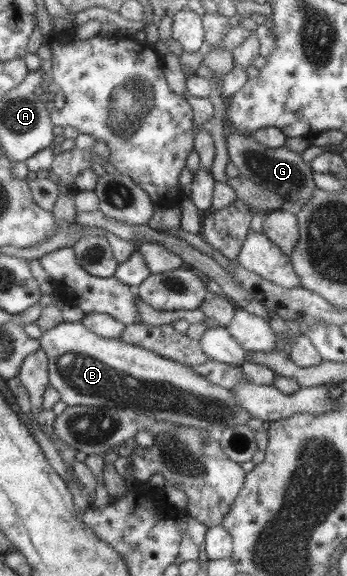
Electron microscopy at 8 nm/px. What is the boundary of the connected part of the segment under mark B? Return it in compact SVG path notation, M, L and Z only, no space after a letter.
M80 322L58 323L52 329L41 332L38 341L39 347L47 355L49 385L58 391L59 400L62 400L67 406L84 405L131 409L152 419L161 419L180 426L202 429L215 439L225 427L246 425L246 421L251 418L251 413L248 413L234 401L230 390L214 385L189 366L117 339L100 337Z

